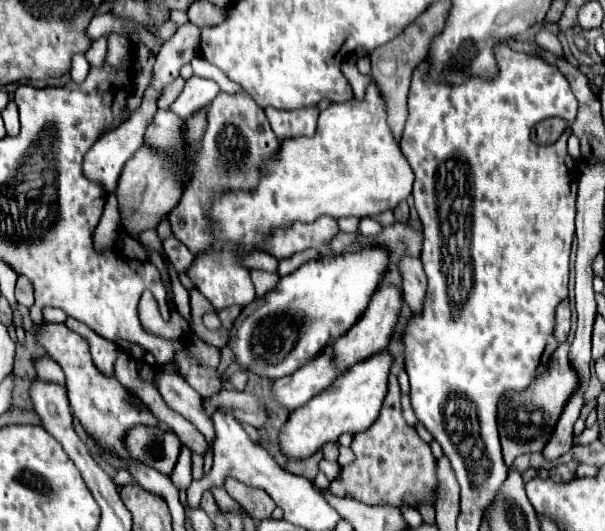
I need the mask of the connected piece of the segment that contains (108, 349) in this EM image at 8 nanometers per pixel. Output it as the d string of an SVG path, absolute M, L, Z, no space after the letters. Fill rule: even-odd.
M71 317L65 321L65 325L67 325L69 329L73 329L75 333L79 333L81 337L87 339L87 343L89 343L89 347L91 347L91 357L93 357L95 367L97 367L103 375L115 377L113 367L115 367L115 359L117 359L117 345L111 343L111 341L107 341L107 339L103 339L103 337L99 337L99 335L97 335L95 331L91 331L87 325L83 325L83 323L79 323L79 321L71 319Z

